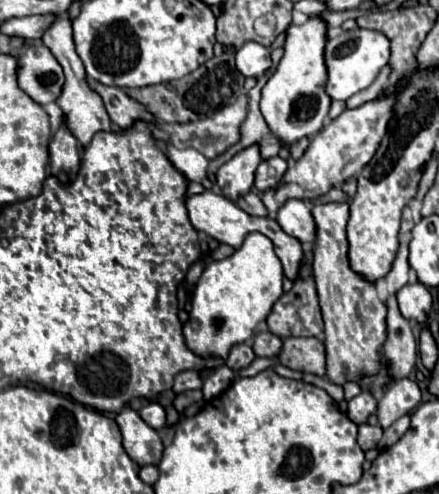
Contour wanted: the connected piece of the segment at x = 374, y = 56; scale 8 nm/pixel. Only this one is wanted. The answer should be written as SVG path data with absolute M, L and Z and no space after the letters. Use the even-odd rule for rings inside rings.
M351 29L343 31L339 37L329 39L325 45L325 67L327 67L327 83L325 93L331 101L347 101L351 95L367 89L379 71L389 61L389 39L383 33L369 29Z

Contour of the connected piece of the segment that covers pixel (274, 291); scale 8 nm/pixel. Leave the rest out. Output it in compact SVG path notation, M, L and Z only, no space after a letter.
M249 233L231 257L209 261L203 269L193 293L189 321L183 327L189 349L201 357L217 355L227 359L233 345L249 343L253 339L257 325L267 319L281 293L283 267L273 251L273 243L261 233Z

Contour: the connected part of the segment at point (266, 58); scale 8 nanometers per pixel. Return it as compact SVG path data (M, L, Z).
M249 41L237 51L235 63L245 77L261 77L271 67L271 55L267 47Z

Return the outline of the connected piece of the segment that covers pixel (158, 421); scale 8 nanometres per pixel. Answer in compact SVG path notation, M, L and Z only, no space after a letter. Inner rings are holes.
M149 403L149 405L145 405L145 407L139 411L139 415L141 415L141 419L143 419L149 427L153 427L153 429L157 429L157 431L161 431L161 429L165 427L165 409L163 409L159 403Z

